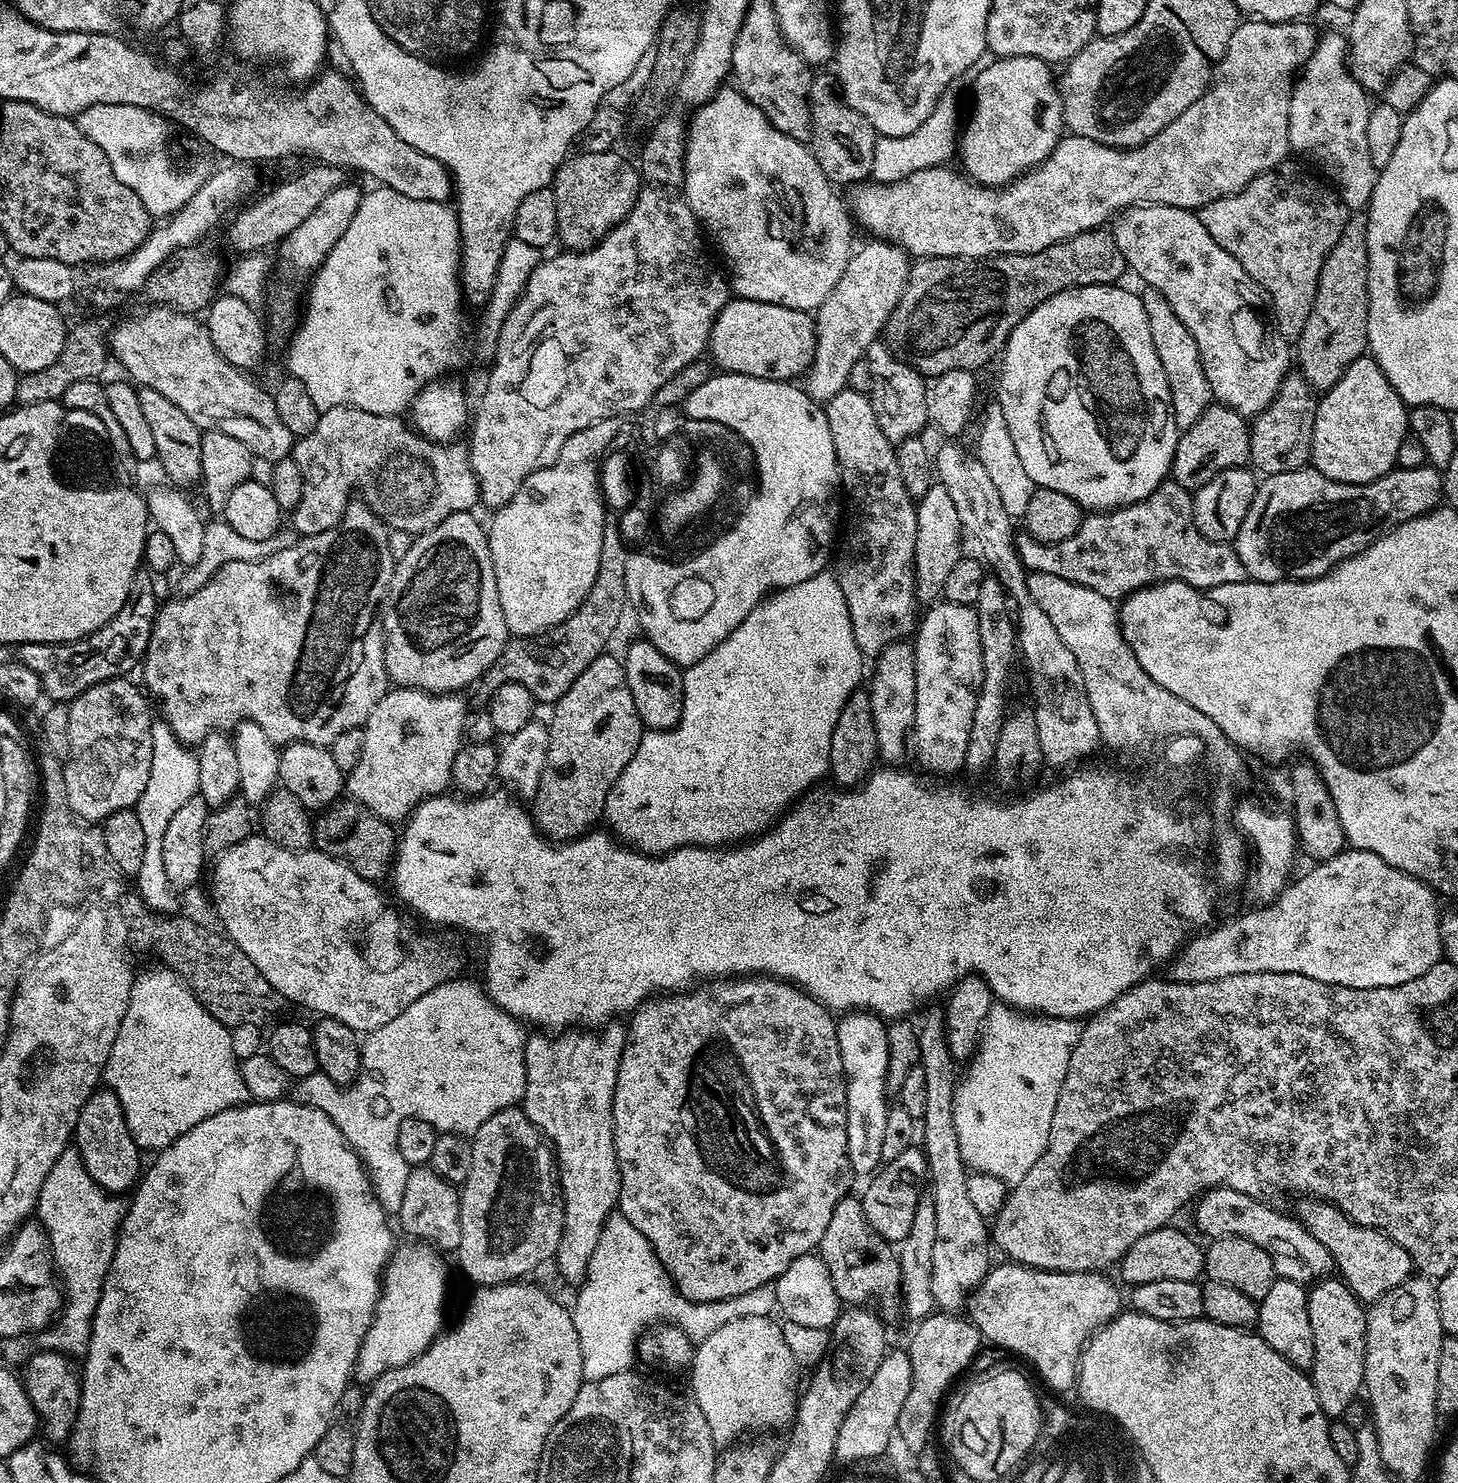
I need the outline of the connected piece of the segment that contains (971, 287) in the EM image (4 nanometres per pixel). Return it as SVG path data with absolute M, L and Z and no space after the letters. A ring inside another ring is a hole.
M1095 228L1093 232L1083 232L1069 240L1058 242L1054 246L1046 246L1046 250L1038 250L1031 256L986 256L983 260L963 260L962 258L942 258L941 256L929 256L915 261L908 269L908 281L902 290L902 298L898 298L898 306L890 314L890 318L884 323L882 339L888 345L888 349L898 359L905 360L908 365L916 369L925 378L935 378L946 374L946 370L970 370L976 372L984 368L992 359L995 361L1001 355L1002 349L1008 343L1008 336L1042 302L1054 298L1054 294L1064 292L1067 288L1081 288L1082 286L1094 286L1095 284L1116 284L1126 273L1126 265L1122 258L1122 250L1118 250L1118 242L1114 242L1111 231L1104 228Z

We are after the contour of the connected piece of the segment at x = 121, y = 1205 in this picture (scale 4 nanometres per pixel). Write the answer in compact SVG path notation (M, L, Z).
M70 1146L65 1150L58 1162L54 1162L54 1170L46 1174L34 1216L48 1237L55 1271L62 1277L66 1303L54 1326L43 1333L45 1349L62 1352L73 1358L83 1357L87 1352L92 1319L112 1261L112 1251L116 1249L116 1238L125 1211L125 1197L109 1194L102 1186L98 1186L98 1182L90 1178L75 1147Z

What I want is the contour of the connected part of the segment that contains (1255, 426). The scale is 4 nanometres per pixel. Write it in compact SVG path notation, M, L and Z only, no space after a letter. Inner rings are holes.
M1289 374L1284 377L1274 402L1270 402L1270 406L1266 406L1266 410L1262 410L1250 424L1248 454L1251 467L1257 473L1273 476L1286 470L1298 470L1311 461L1317 403L1314 390L1309 387L1303 376Z

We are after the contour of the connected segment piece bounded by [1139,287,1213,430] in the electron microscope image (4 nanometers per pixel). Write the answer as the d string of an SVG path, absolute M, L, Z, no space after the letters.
M1145 287L1143 291L1139 297L1146 310L1146 322L1150 322L1150 338L1154 342L1154 350L1158 350L1158 362L1162 362L1162 370L1166 370L1174 422L1177 429L1183 430L1194 426L1194 422L1198 422L1209 404L1213 403L1210 382L1206 382L1206 370L1202 370L1198 342L1194 342L1194 334L1182 326L1182 318L1174 314L1174 306L1170 306L1170 302L1166 302L1158 290Z

